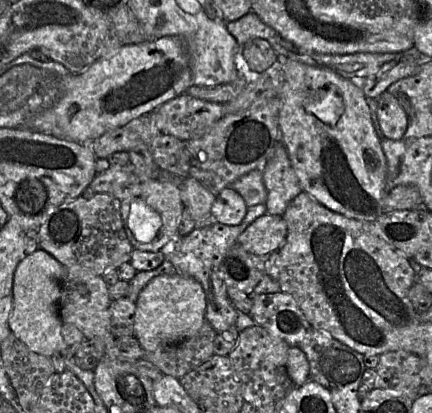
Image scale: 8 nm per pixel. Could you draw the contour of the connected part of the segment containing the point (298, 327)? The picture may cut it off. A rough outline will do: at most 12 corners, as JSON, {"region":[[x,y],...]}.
{"region":[[282,291],[254,295],[255,323],[289,346],[312,326]]}

